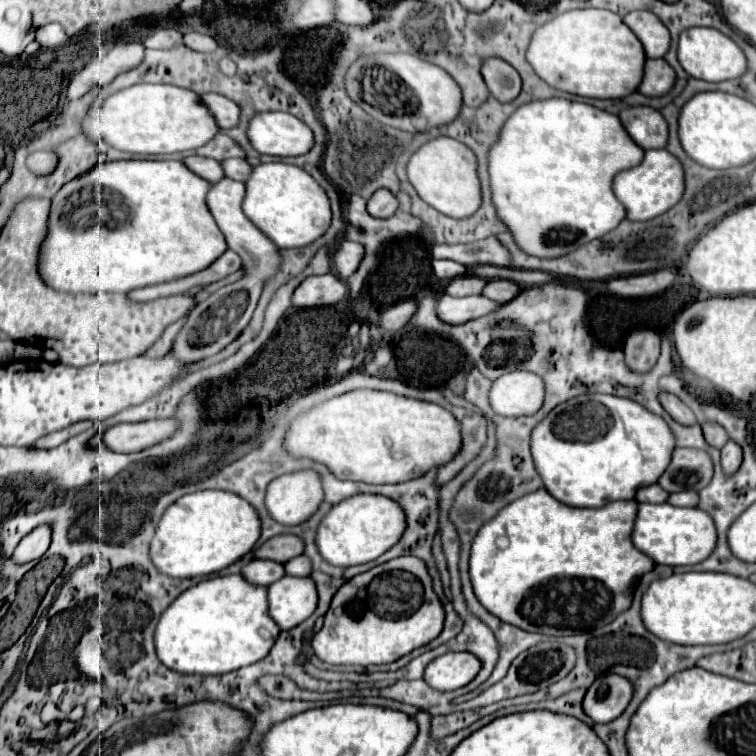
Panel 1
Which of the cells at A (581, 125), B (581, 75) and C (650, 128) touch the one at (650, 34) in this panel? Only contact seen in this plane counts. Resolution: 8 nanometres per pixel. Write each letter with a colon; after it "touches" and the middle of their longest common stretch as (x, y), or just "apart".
A: apart
B: touches (635, 36)
C: apart

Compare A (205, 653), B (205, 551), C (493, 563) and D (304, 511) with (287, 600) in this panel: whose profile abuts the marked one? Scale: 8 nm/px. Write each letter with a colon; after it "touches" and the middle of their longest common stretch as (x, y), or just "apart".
A: touches (267, 612)
B: apart
C: apart
D: apart

